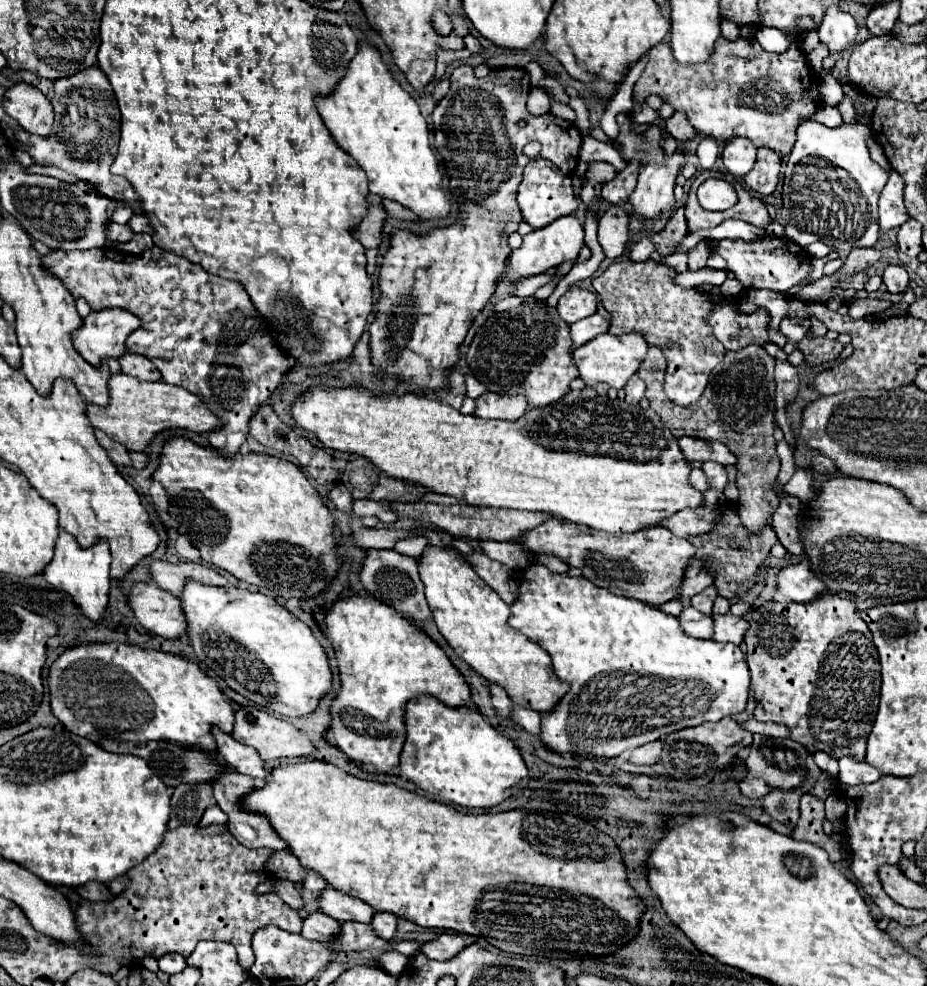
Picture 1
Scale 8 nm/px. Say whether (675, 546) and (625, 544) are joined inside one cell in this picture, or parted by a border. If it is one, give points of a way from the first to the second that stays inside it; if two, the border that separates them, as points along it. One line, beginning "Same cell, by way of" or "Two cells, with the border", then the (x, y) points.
Same cell, by way of (650, 550)

